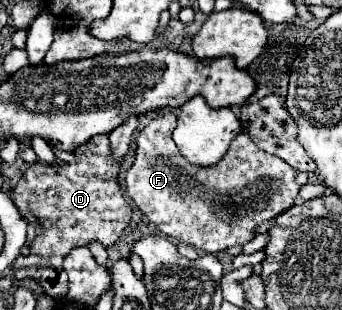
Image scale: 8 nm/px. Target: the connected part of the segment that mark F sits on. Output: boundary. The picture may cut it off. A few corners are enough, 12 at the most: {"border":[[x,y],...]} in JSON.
{"border":[[160,112],[128,194],[204,252],[250,242],[294,206],[296,170],[240,132],[212,168],[184,162]]}

